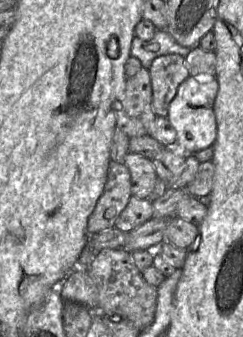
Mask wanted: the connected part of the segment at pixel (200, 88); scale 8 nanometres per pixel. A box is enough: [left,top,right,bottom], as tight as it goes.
[167,76,218,154]

